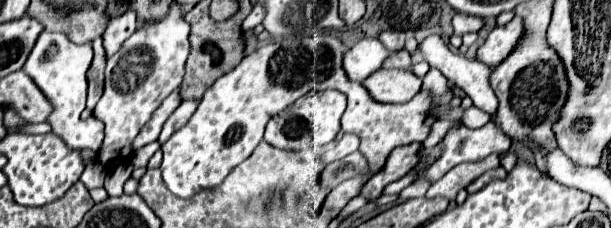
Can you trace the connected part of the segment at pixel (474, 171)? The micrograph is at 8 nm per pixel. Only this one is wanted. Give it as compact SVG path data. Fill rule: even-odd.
M492 154L480 162L468 162L468 164L460 164L456 168L452 168L446 176L442 176L438 182L434 182L428 192L426 198L434 198L434 196L444 196L448 200L454 200L456 194L466 188L470 182L474 182L478 176L482 176L486 170L498 168L500 166L500 158L498 154Z

